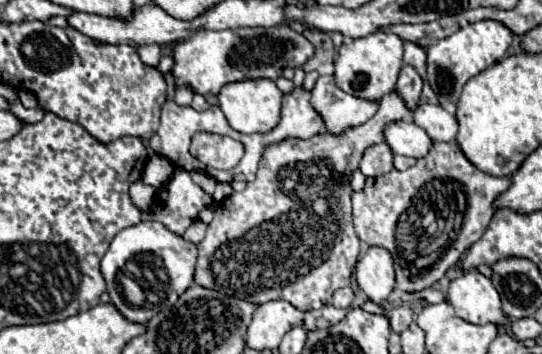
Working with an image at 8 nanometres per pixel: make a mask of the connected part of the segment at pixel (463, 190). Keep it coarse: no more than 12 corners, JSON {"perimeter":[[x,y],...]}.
{"perimeter":[[434,143],[352,193],[398,291],[434,285],[484,235],[510,177]]}

